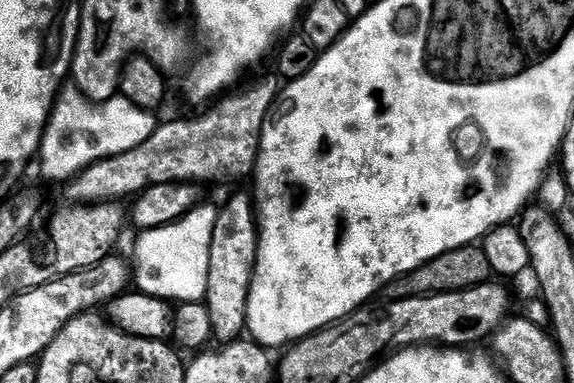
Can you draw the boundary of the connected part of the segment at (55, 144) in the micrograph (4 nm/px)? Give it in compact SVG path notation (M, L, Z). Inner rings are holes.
M76 84L62 86L49 113L49 122L41 138L39 163L41 174L49 182L68 183L94 162L116 154L125 154L152 136L159 122L150 111L131 104L123 97L106 102L90 102Z

